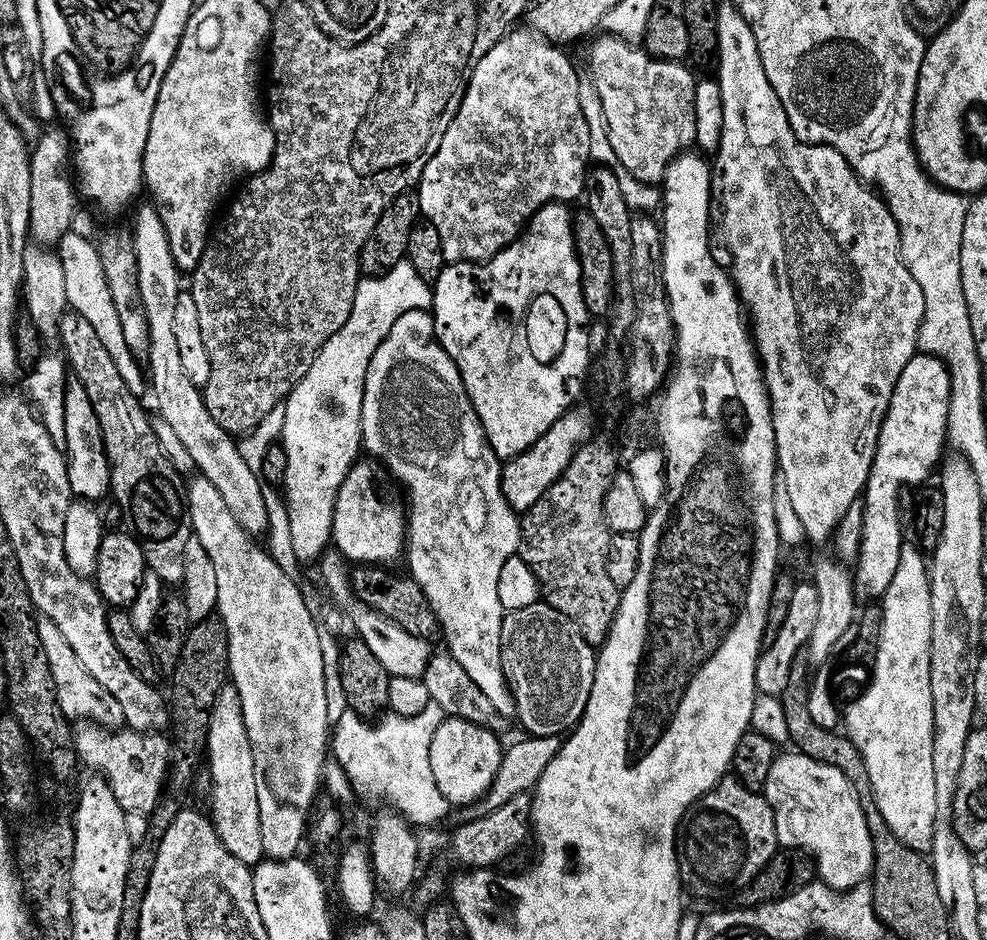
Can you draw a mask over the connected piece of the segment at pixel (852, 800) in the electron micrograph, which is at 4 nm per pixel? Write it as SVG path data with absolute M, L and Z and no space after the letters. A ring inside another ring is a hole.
M791 751L777 755L763 790L765 799L773 804L777 845L806 853L813 860L817 877L836 890L849 889L863 883L875 865L875 841L855 783L836 764L824 764L820 760L810 759L802 751Z

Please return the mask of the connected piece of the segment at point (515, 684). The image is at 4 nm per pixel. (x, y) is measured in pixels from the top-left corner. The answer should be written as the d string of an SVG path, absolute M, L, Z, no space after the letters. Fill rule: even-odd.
M543 602L505 611L500 657L525 733L560 736L579 721L594 686L597 653L566 614Z

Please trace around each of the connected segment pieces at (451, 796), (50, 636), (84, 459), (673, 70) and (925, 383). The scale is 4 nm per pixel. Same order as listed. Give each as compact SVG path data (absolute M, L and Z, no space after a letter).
M445 718L440 723L430 742L430 770L449 805L463 806L483 796L492 785L502 755L500 739L491 728L480 728L469 720Z
M40 616L36 622L38 638L42 642L42 650L46 654L46 662L50 670L52 679L52 691L56 694L56 705L60 707L61 717L77 722L91 722L106 729L119 729L124 724L122 706L92 675L82 662L78 662L78 654L74 654L74 649L70 647L70 642L66 642L66 637L62 635L62 630L50 622L50 618Z
M73 374L64 381L64 413L66 442L63 451L68 462L68 481L72 495L89 502L103 501L109 495L112 483L110 466L102 442L102 426L98 426L98 414L94 414L94 406L90 406L90 397L86 395L86 390L82 390L82 382Z
M601 34L588 48L588 72L592 75L590 84L601 99L605 130L608 132L611 149L617 155L618 165L644 184L659 185L663 181L668 164L682 150L695 145L696 127L694 126L694 94L697 77L687 68L687 63L675 60L659 60L634 46L629 40L611 34Z
M912 356L902 374L898 374L898 382L894 382L894 394L890 394L890 406L880 427L874 462L864 484L861 544L852 577L857 601L879 601L894 579L894 570L898 570L898 558L902 558L902 546L906 543L905 529L900 529L900 491L907 484L922 483L931 474L932 467L934 472L941 463L948 438L949 406L948 368L936 356Z

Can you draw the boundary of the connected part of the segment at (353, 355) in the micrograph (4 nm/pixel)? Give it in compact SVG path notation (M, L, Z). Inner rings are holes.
M407 258L398 262L398 266L394 266L386 274L364 276L356 287L354 306L350 310L350 318L346 318L346 326L342 326L342 330L334 333L322 346L322 350L318 350L310 370L306 370L306 374L292 387L292 393L285 399L282 405L284 421L280 431L280 440L286 450L286 478L282 485L282 495L288 505L294 554L300 561L319 561L322 553L329 547L338 490L362 452L360 419L364 379L374 350L378 350L382 338L386 338L390 326L394 326L394 322L402 318L402 314L419 308L428 310L431 307L432 288L429 281L423 280L417 274Z

